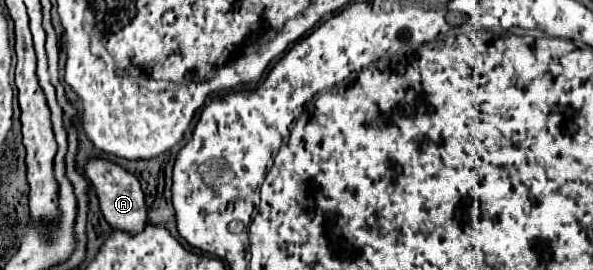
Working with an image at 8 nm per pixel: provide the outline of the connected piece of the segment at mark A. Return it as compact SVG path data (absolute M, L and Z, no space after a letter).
M88 159L84 165L84 175L90 179L90 183L96 191L98 203L100 203L100 211L112 229L122 229L122 231L134 233L134 231L142 231L142 227L146 227L144 193L140 189L138 179L132 173L128 173L126 169L122 169L120 165L108 161L108 159Z

